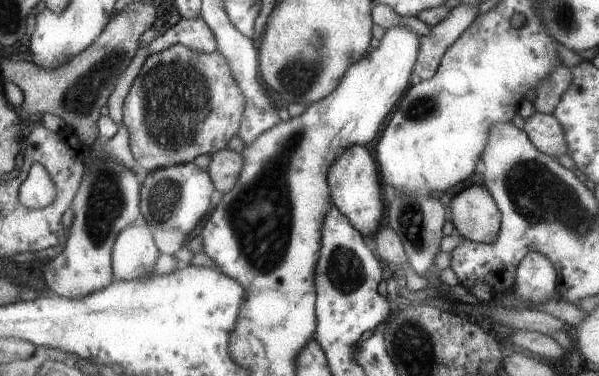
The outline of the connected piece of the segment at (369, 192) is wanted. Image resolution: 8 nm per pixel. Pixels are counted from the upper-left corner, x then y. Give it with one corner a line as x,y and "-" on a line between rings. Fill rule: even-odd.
359,145
344,149
344,152
330,165
329,172
326,173
326,180
329,184
332,204
339,212
344,213
349,224
367,239
377,230
377,224
381,222
381,214
383,214
377,166
373,158
369,156
369,152

